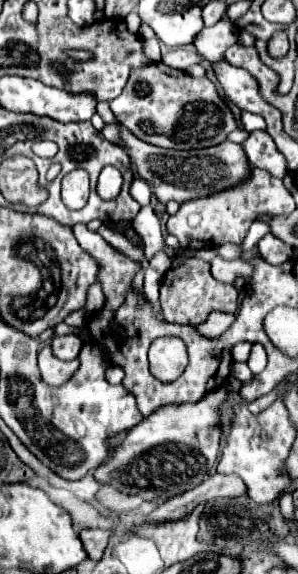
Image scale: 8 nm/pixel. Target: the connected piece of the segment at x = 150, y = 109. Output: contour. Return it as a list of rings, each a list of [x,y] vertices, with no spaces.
[[[157,38],[145,40],[145,52],[157,64],[133,70],[125,90],[111,102],[111,110],[119,124],[129,128],[143,142],[173,150],[215,146],[237,128],[233,114],[219,98],[213,82],[209,82],[205,76],[193,78],[183,70],[175,70],[159,62],[161,52]]]

